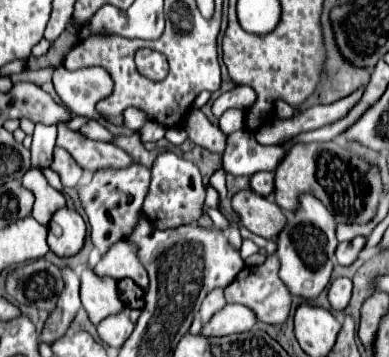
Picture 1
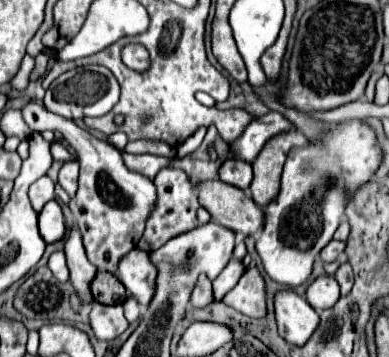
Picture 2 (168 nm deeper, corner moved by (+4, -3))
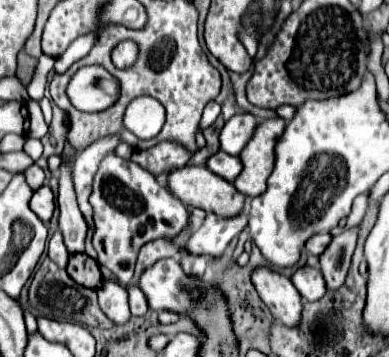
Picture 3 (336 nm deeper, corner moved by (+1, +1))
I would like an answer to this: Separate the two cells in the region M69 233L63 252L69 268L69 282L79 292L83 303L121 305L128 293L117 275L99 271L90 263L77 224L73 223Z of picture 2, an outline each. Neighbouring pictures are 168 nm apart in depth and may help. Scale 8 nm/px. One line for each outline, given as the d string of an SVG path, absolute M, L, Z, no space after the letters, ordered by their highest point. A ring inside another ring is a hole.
M73 223L69 233L63 249L69 268L69 282L73 284L75 291L79 292L83 303L91 303L93 296L90 283L93 283L93 278L99 270L88 260L77 224Z
M98 271L94 276L93 283L90 283L90 292L94 304L99 305L121 305L128 295L117 275L103 271Z

